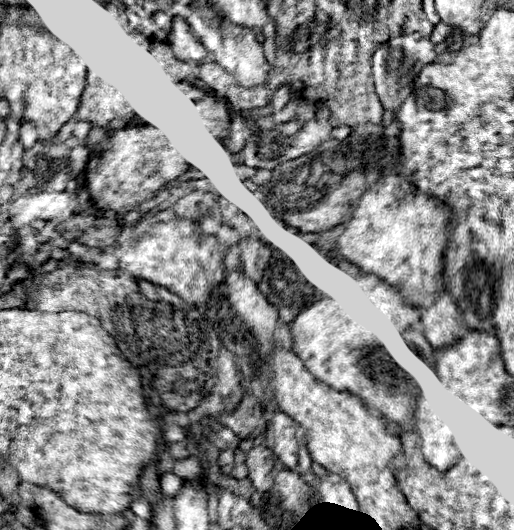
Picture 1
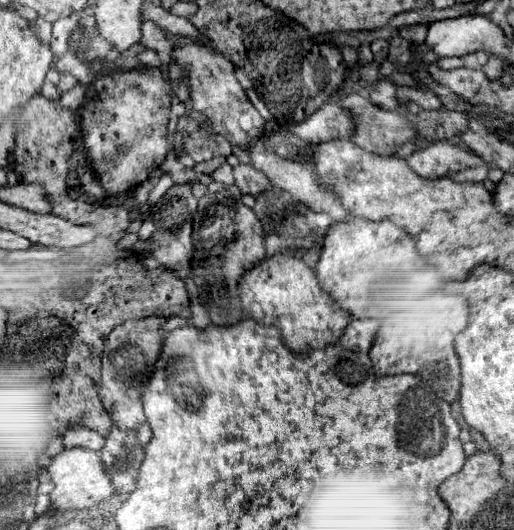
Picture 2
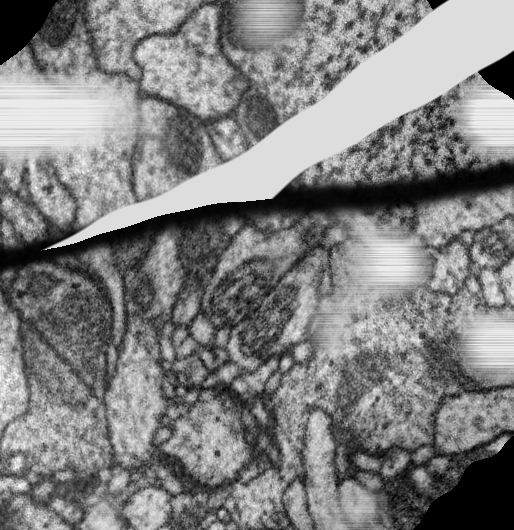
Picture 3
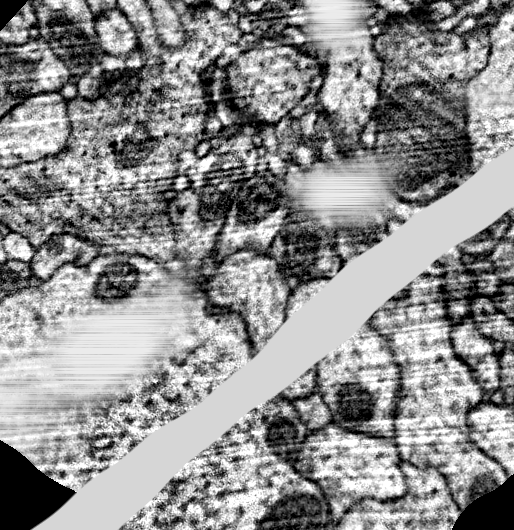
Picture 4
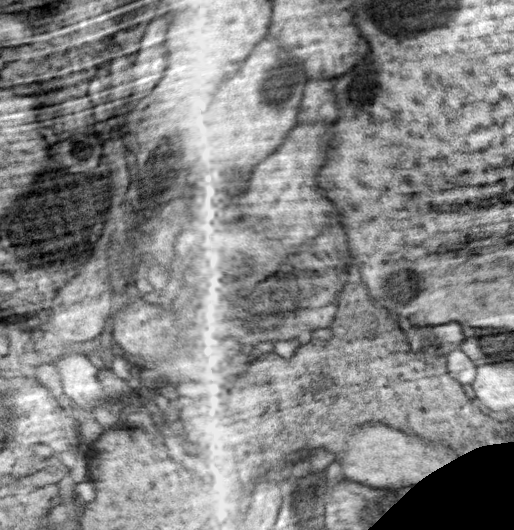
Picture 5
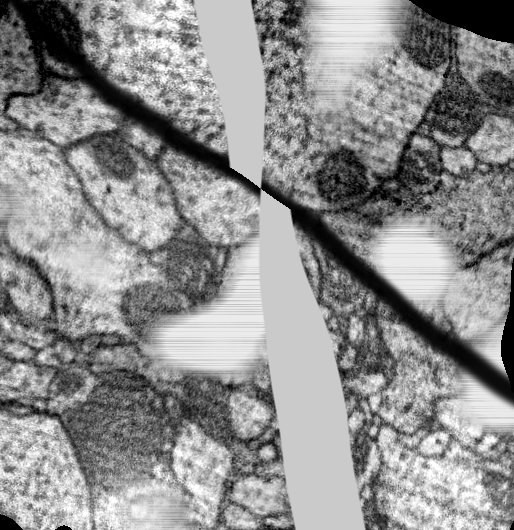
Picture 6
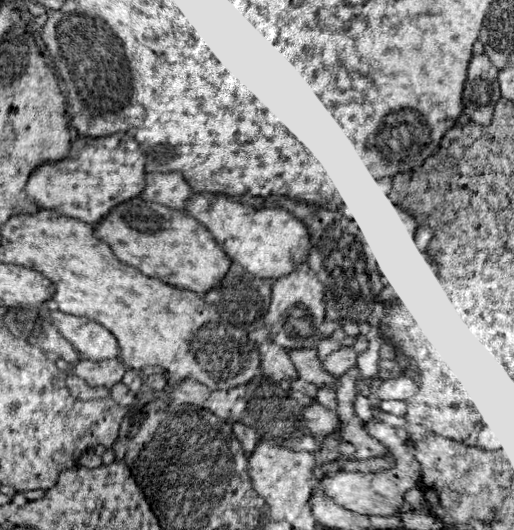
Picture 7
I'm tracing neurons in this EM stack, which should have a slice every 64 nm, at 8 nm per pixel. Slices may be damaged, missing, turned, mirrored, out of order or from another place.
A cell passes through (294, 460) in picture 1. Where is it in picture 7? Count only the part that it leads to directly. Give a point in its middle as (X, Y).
(92, 341)

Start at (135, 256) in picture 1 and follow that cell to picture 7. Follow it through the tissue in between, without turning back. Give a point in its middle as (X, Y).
(279, 475)

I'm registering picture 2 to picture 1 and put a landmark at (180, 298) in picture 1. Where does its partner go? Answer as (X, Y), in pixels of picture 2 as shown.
(256, 106)

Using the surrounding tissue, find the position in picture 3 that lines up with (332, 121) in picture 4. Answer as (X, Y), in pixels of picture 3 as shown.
(150, 386)

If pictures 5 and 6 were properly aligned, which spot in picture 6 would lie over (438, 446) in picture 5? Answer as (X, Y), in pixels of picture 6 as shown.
(509, 235)

